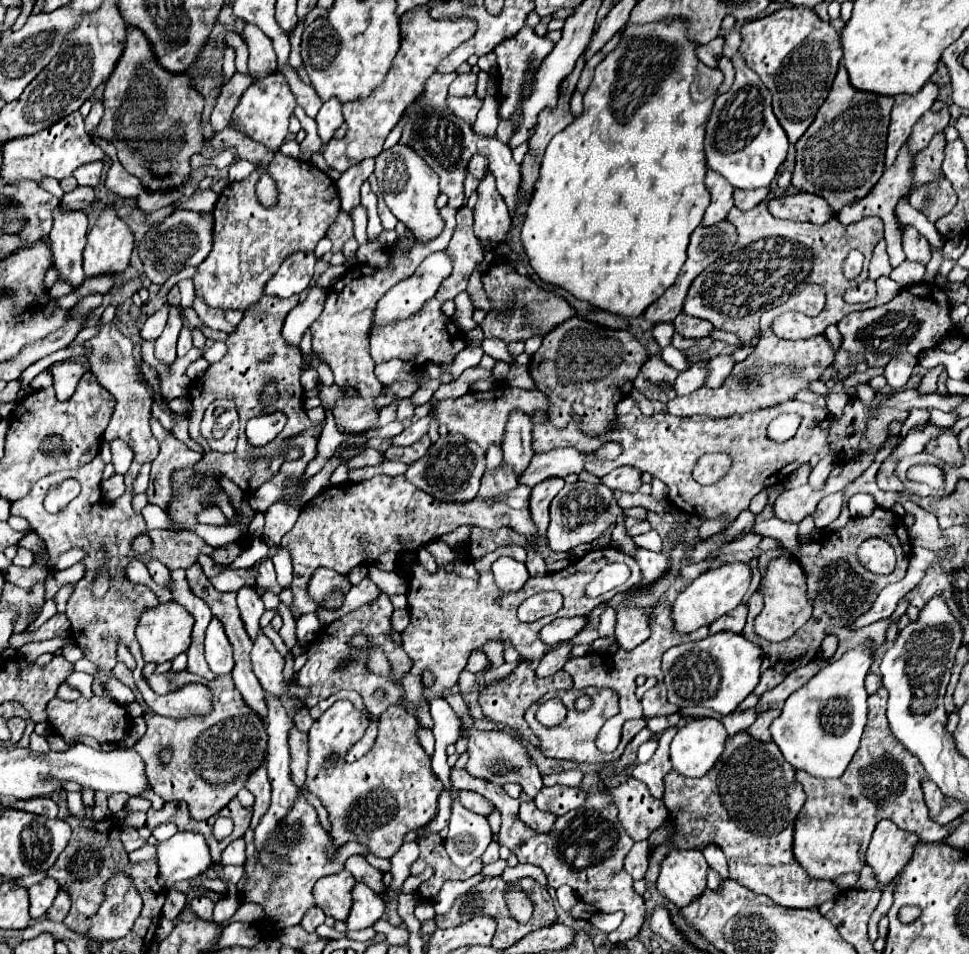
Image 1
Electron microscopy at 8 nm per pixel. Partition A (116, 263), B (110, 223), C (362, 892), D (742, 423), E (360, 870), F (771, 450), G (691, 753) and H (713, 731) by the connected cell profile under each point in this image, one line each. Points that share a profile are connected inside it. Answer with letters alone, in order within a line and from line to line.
A B
C
D F
E
G H

